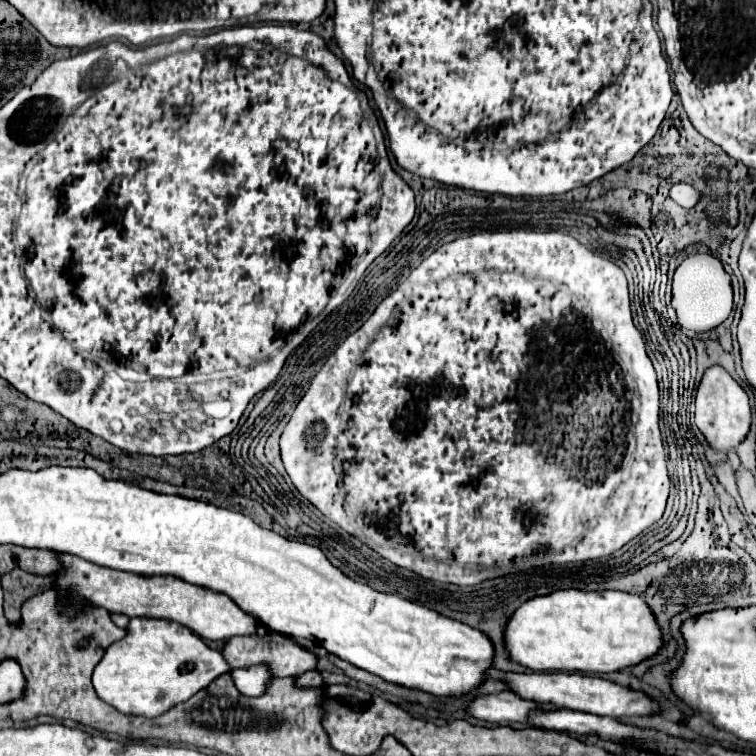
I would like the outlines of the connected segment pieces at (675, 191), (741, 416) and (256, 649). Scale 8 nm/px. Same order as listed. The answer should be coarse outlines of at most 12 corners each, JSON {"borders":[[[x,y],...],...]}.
{"borders":[[[686,183],[672,185],[670,197],[680,207],[694,207],[698,193]],[[722,367],[696,391],[696,425],[714,451],[752,425],[746,391]],[[262,625],[228,637],[232,669],[268,663],[276,677],[316,671],[318,655]]]}

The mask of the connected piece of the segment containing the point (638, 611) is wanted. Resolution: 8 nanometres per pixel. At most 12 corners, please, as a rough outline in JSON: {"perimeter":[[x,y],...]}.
{"perimeter":[[562,589],[504,627],[532,671],[622,671],[662,647],[632,593]]}

